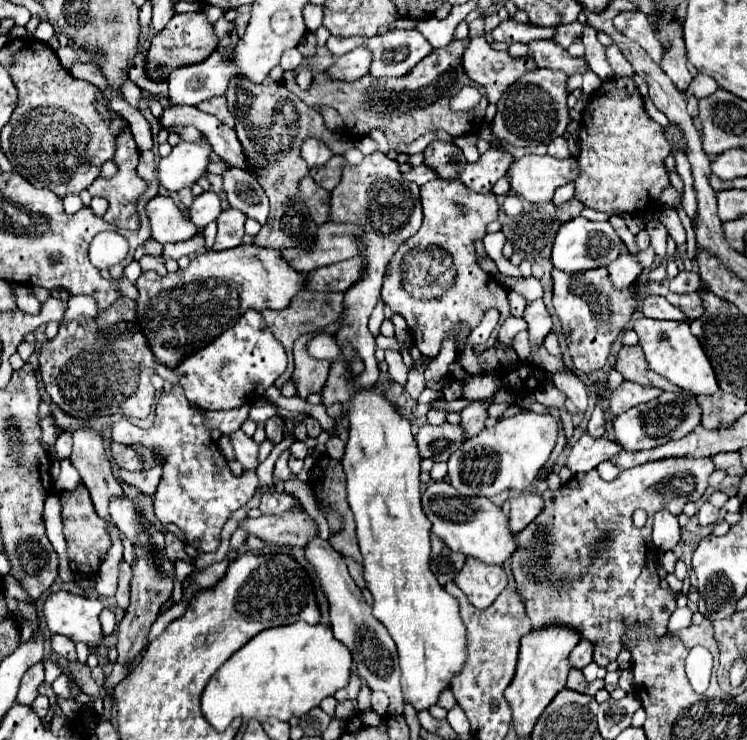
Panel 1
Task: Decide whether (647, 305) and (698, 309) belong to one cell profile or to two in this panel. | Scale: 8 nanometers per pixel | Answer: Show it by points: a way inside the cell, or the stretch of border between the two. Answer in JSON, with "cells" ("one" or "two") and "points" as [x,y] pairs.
{"cells":"two","points":[[666,297],[668,302],[680,307],[680,310],[683,310],[683,313],[691,321]]}

